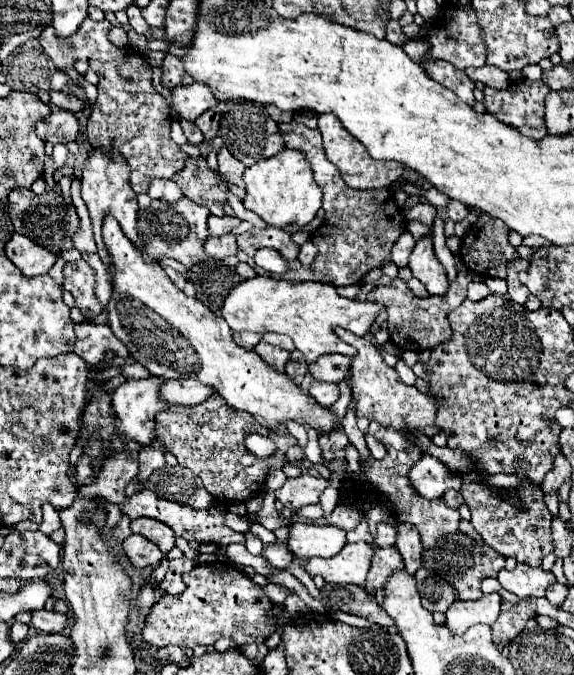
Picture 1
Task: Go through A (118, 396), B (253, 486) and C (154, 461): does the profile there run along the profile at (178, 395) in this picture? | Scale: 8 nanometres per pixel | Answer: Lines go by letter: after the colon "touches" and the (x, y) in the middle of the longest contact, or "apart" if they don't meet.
A: touches (160, 394)
B: touches (193, 405)
C: apart

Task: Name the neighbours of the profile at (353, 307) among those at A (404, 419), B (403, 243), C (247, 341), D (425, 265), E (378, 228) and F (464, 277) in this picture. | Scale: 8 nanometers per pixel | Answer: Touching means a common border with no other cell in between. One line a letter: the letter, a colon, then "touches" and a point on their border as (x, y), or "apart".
A: touches (345, 341)
B: apart
C: touches (247, 330)
D: apart
E: touches (297, 281)
F: touches (375, 302)

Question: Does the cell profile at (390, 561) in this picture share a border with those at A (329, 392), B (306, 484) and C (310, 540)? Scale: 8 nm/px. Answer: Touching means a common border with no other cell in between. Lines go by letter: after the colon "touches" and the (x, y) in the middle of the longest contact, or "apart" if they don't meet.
A: apart
B: apart
C: apart

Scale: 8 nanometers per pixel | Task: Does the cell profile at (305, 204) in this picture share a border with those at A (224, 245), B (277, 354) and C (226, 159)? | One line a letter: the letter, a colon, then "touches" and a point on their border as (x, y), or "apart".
A: apart
B: apart
C: touches (242, 177)

